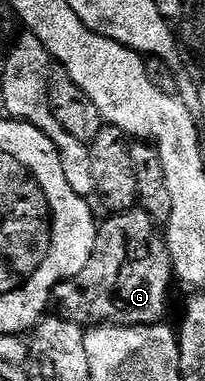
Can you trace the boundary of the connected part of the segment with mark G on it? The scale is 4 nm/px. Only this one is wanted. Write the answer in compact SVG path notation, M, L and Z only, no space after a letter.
M141 209L120 211L109 218L98 228L88 265L65 288L65 318L79 325L153 327L161 324L166 315L166 290L172 284L170 254L163 232Z

